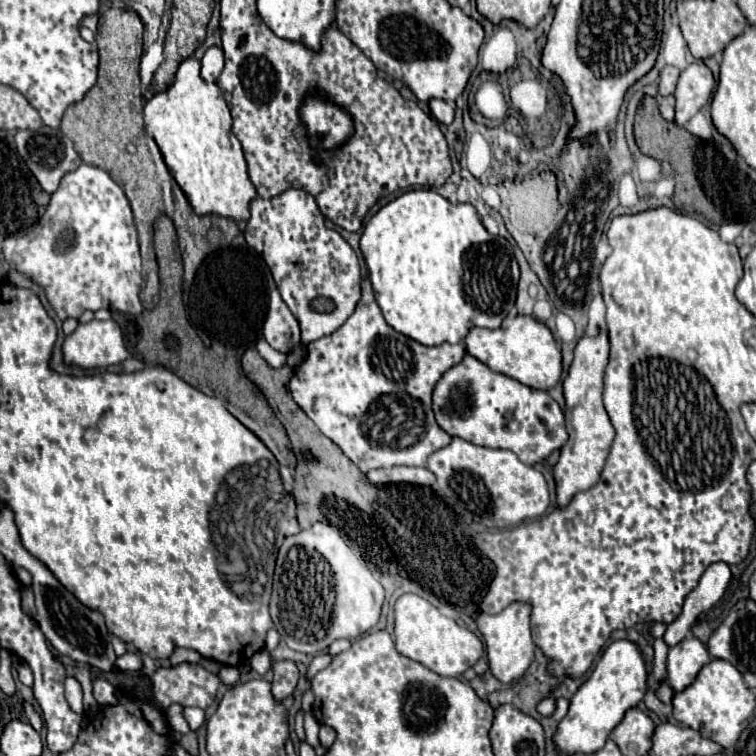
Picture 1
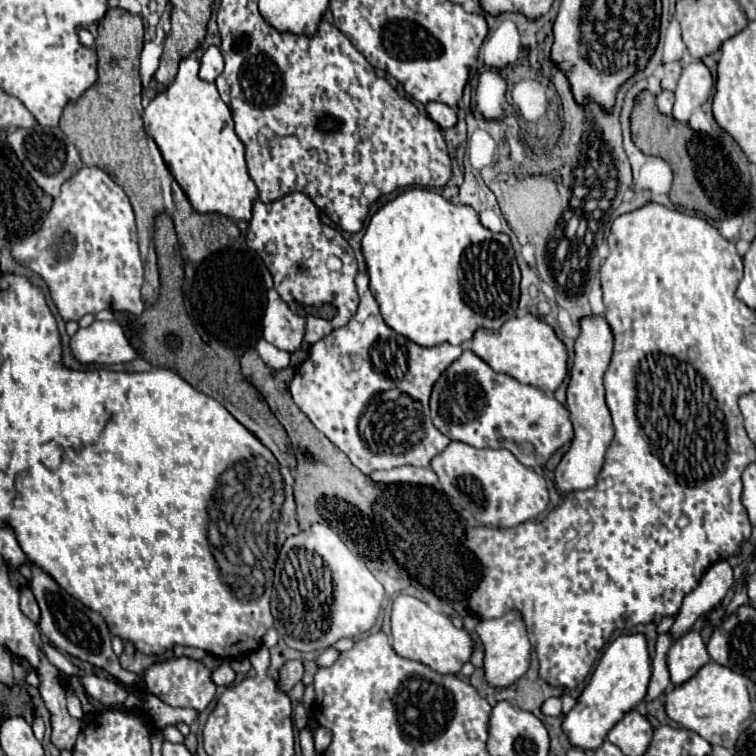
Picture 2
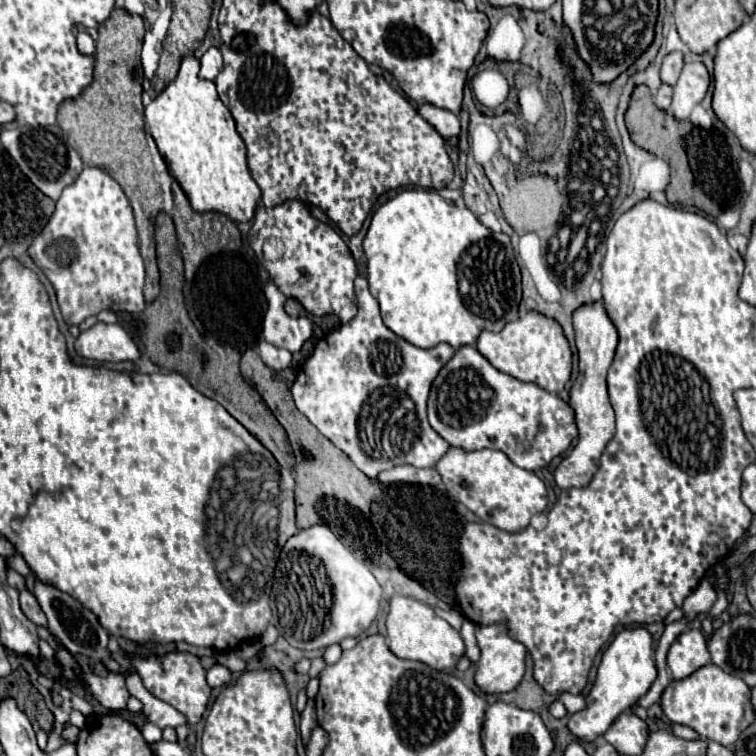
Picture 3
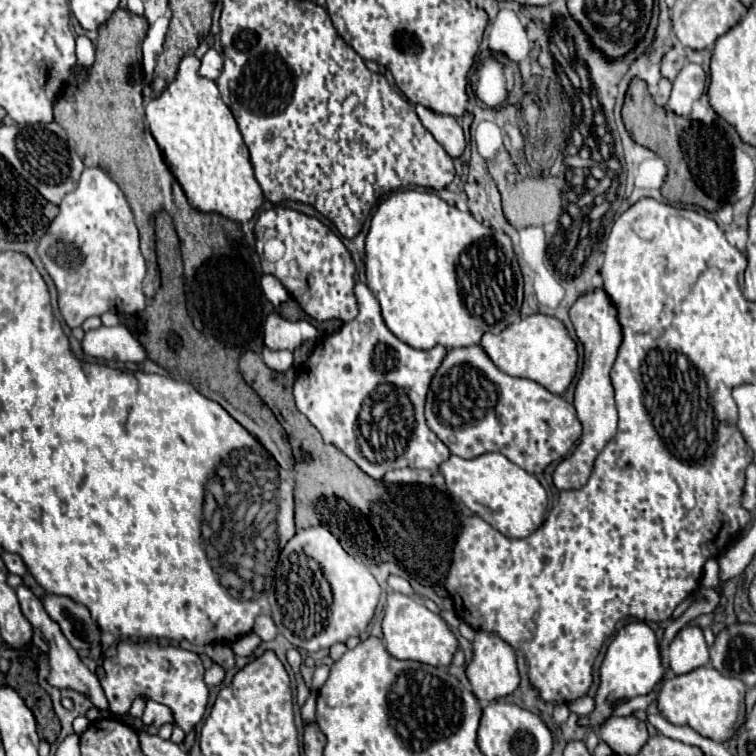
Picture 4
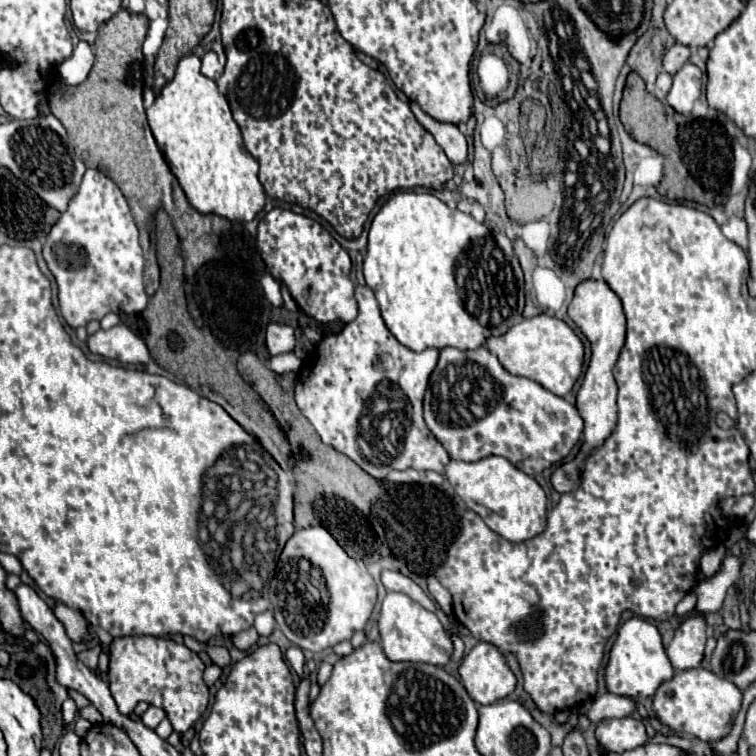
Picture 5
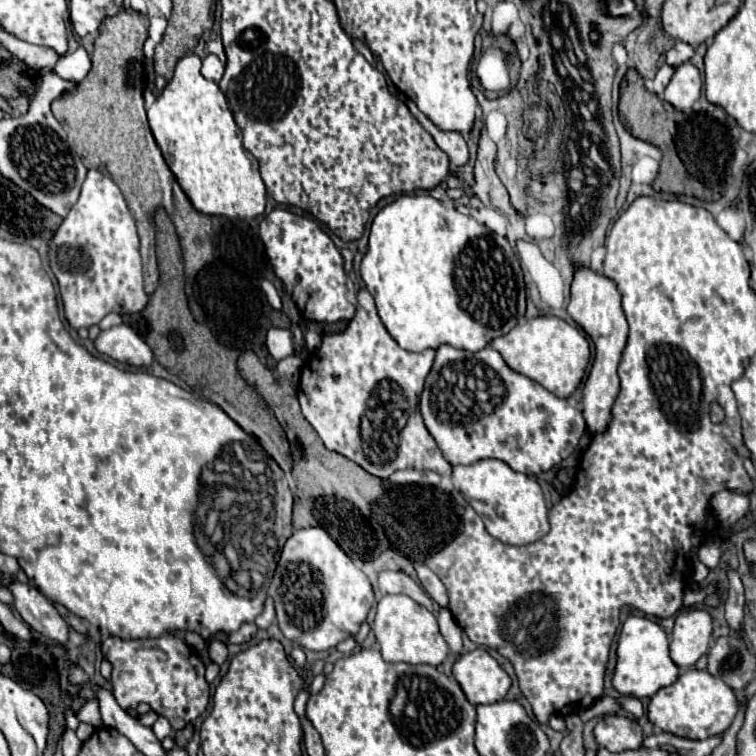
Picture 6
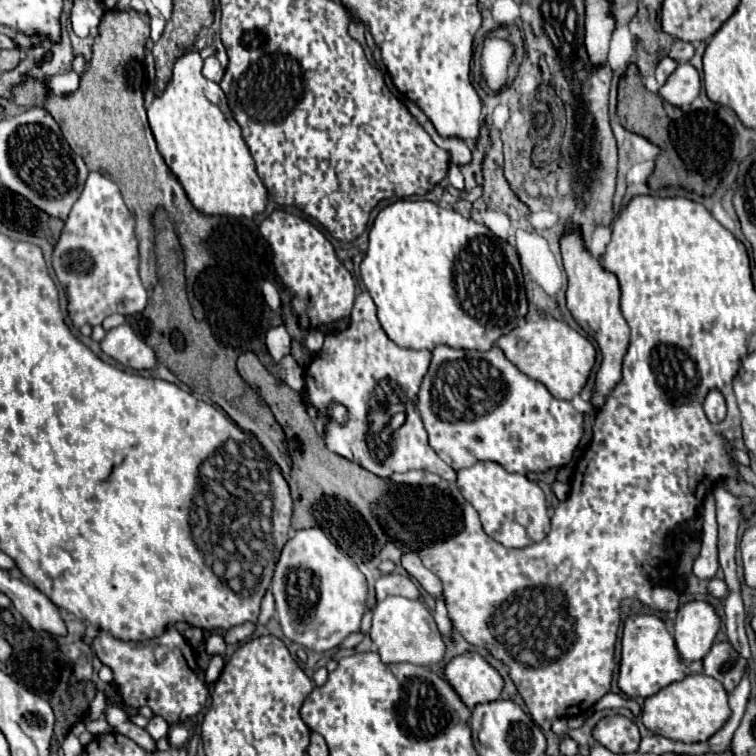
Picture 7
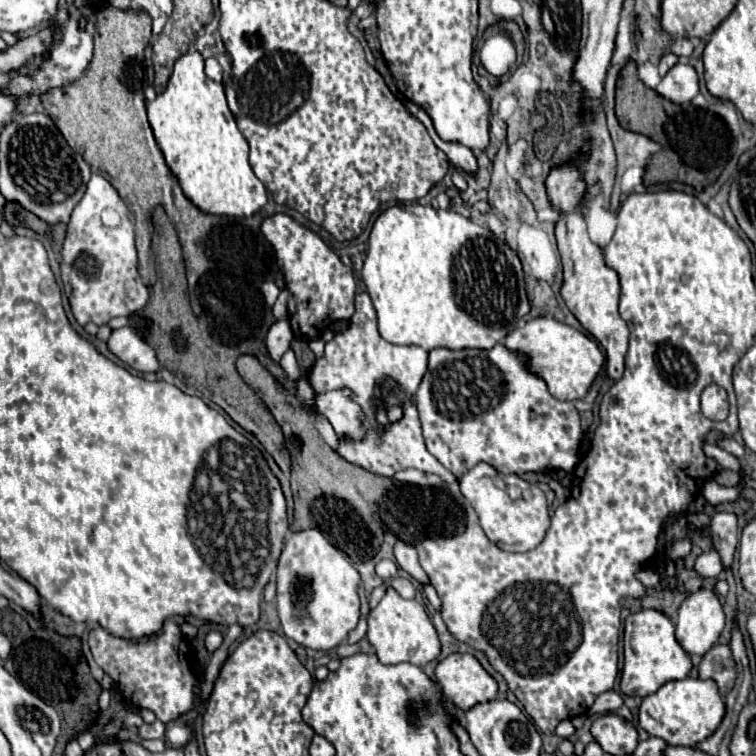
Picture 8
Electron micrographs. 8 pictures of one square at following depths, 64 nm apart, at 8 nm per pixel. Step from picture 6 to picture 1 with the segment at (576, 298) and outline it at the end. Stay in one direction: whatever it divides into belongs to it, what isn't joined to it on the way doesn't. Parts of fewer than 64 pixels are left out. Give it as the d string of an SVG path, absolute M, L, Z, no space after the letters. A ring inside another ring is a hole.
M600 328L596 336L584 334L574 348L574 362L568 370L568 378L564 380L564 398L566 398L564 414L570 438L562 446L560 460L554 466L554 480L560 508L566 506L574 494L588 490L598 482L606 456L610 452L610 444L614 440L614 428L602 404L602 378L608 364L608 352L610 340L606 328Z

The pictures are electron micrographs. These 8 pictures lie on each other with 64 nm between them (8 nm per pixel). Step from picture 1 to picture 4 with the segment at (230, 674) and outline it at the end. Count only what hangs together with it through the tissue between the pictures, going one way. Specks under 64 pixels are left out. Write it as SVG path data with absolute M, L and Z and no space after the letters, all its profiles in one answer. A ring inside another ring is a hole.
M212 664L210 668L205 671L204 681L208 688L212 688L212 686L218 686L224 680L224 674L226 674L224 668L222 666L218 666L218 664Z

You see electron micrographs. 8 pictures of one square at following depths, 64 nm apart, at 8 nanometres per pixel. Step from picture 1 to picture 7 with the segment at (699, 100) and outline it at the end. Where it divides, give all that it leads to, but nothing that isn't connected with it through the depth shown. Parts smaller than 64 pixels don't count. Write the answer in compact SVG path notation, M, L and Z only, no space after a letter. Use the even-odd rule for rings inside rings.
M682 62L668 76L658 94L672 106L690 106L692 100L700 94L700 76L690 62Z

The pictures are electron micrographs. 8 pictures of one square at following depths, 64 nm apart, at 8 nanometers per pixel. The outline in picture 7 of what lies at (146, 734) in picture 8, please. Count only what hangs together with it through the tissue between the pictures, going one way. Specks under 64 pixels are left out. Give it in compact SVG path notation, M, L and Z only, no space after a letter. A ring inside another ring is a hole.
M154 716L150 722L148 722L148 726L146 726L146 732L154 738L154 740L160 740L160 738L164 738L164 732L168 730L168 724L162 720L162 718L158 718L158 716Z

